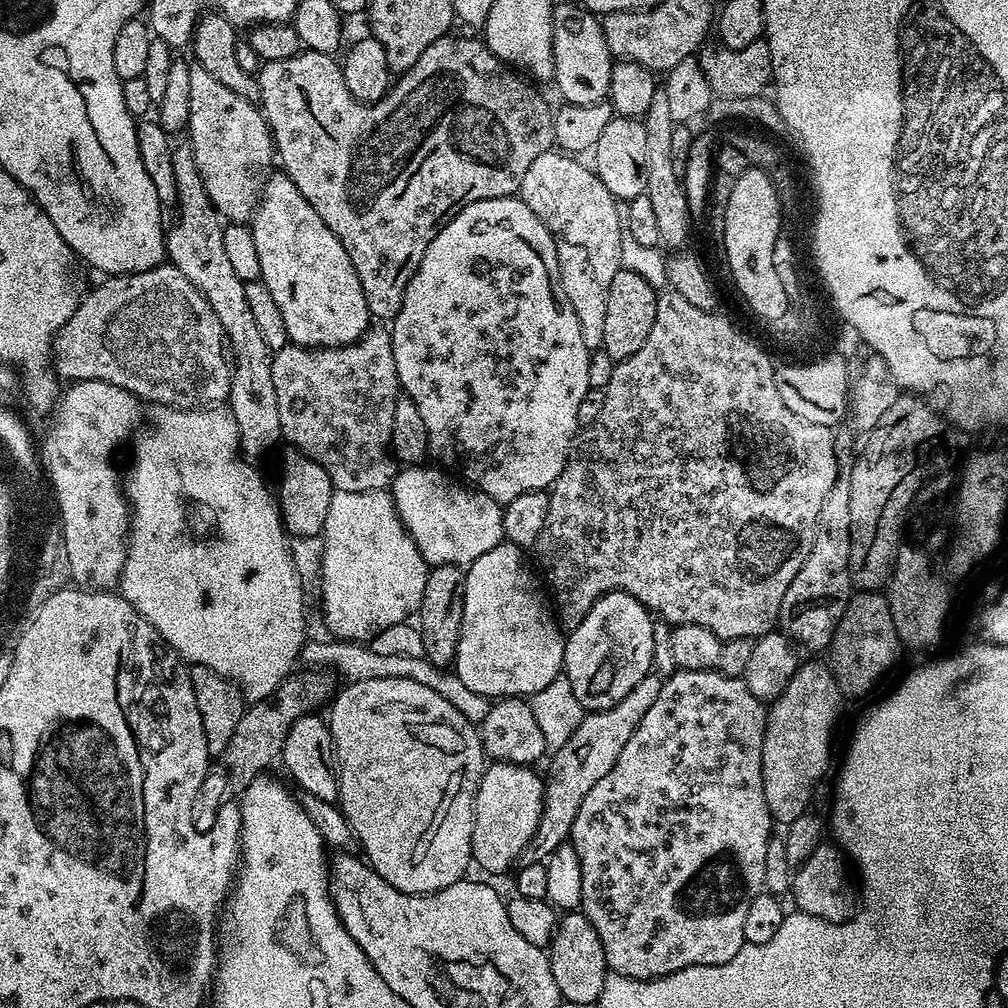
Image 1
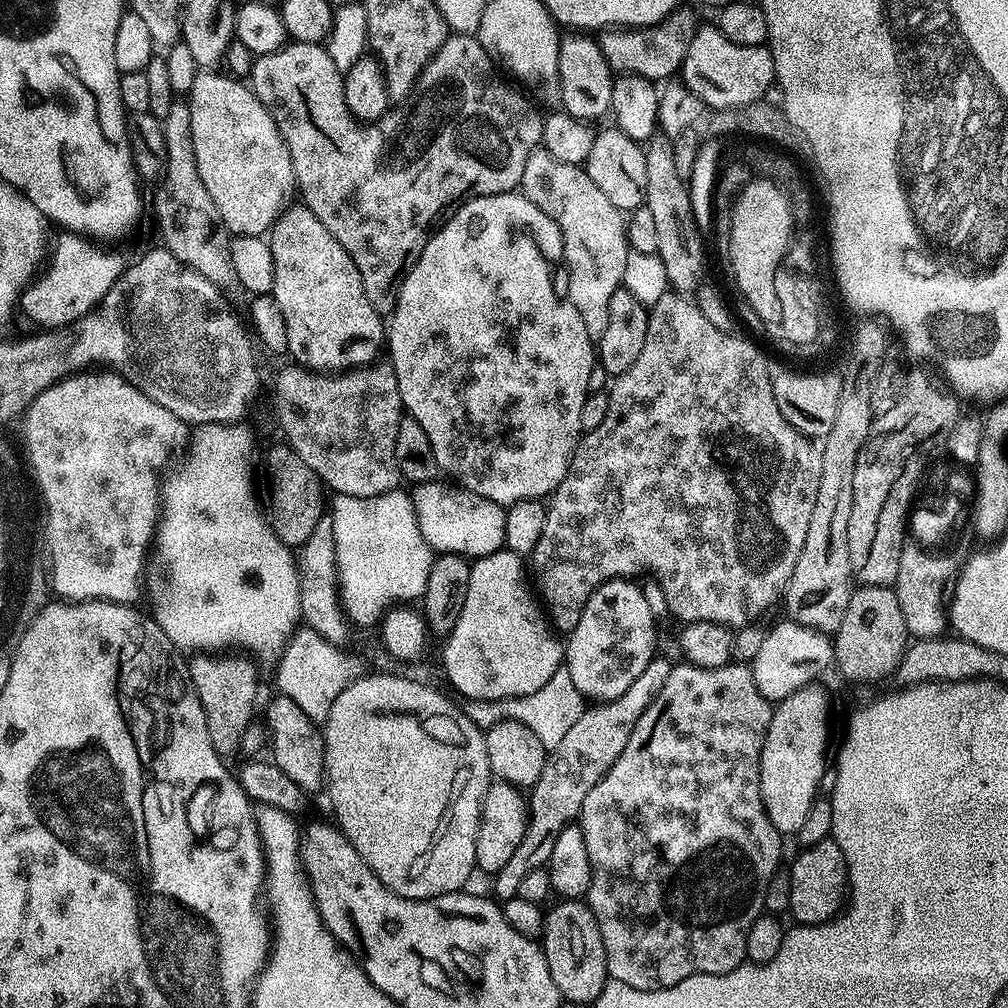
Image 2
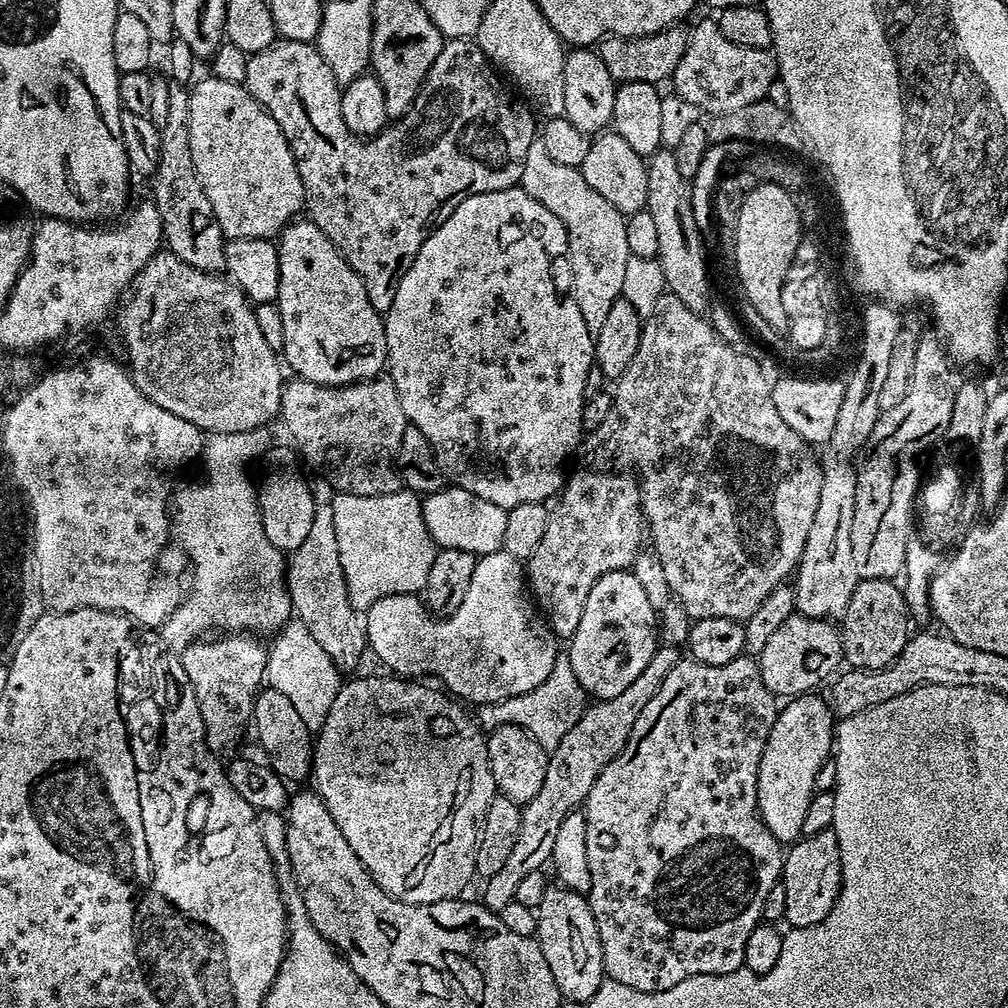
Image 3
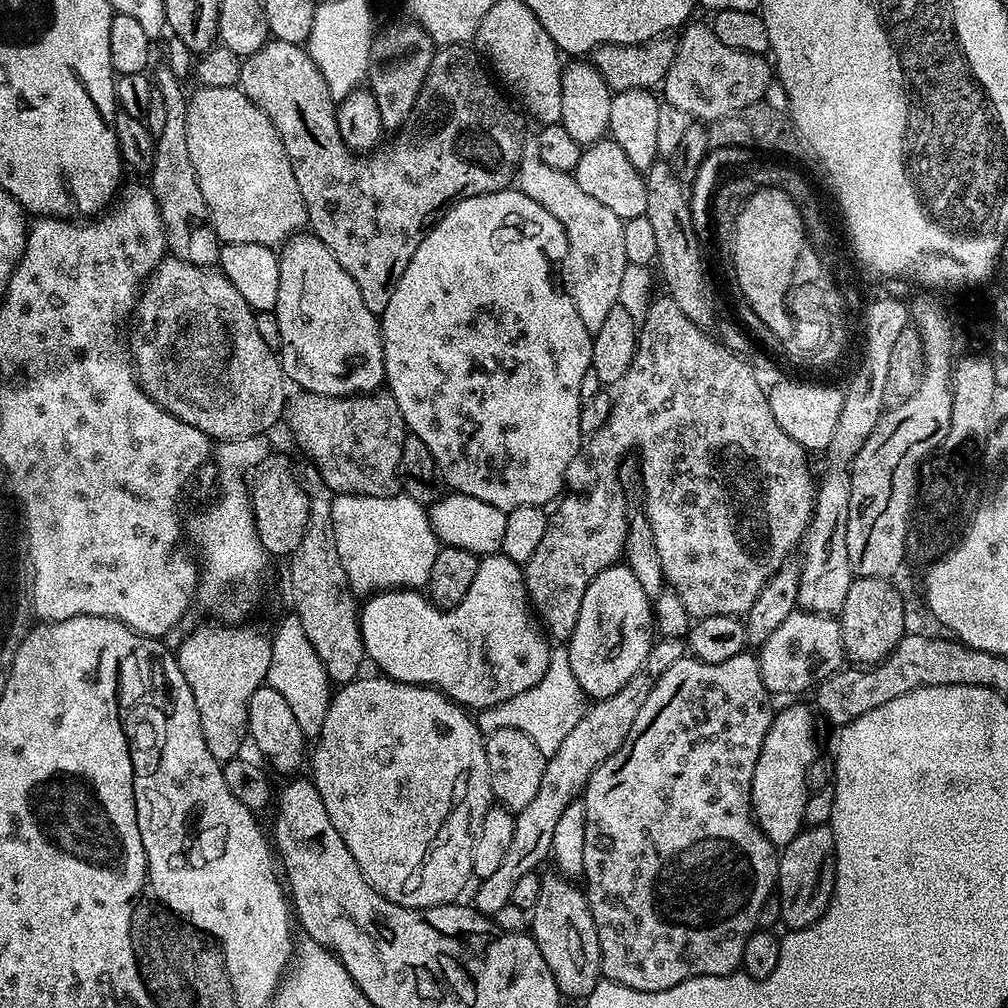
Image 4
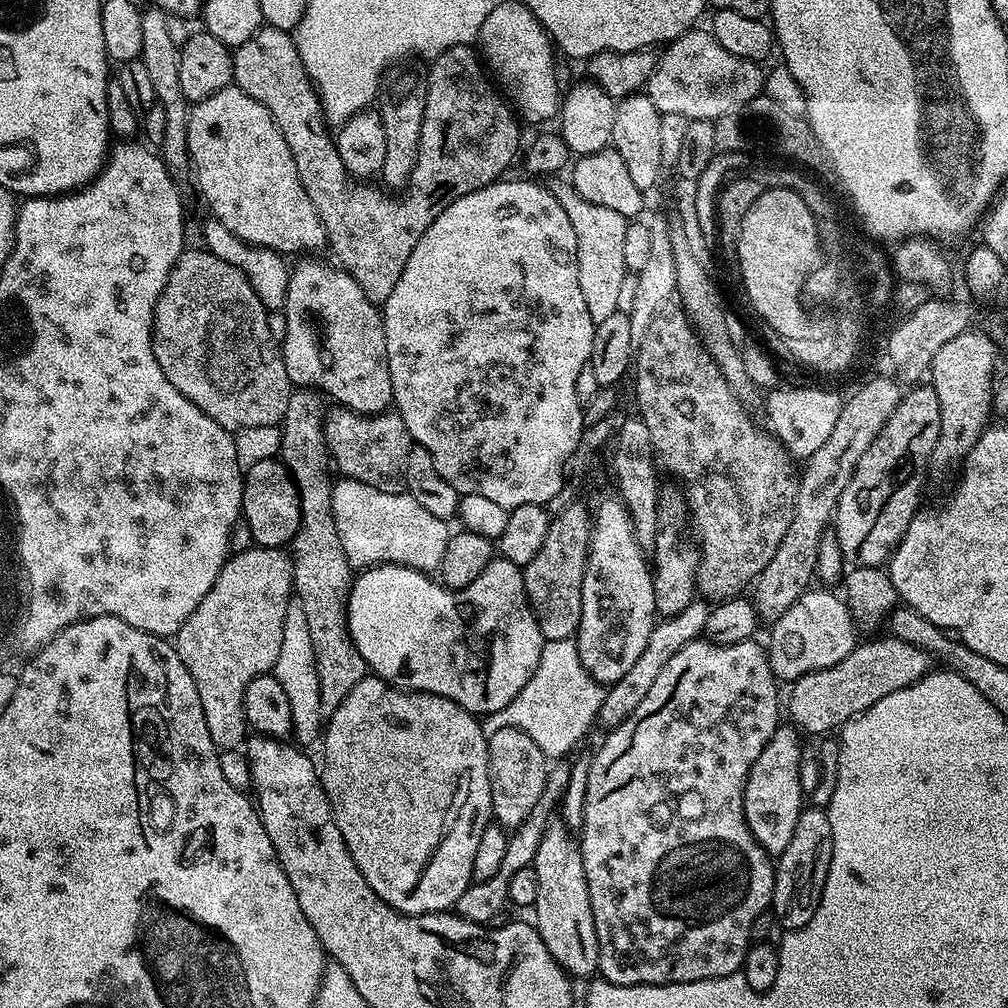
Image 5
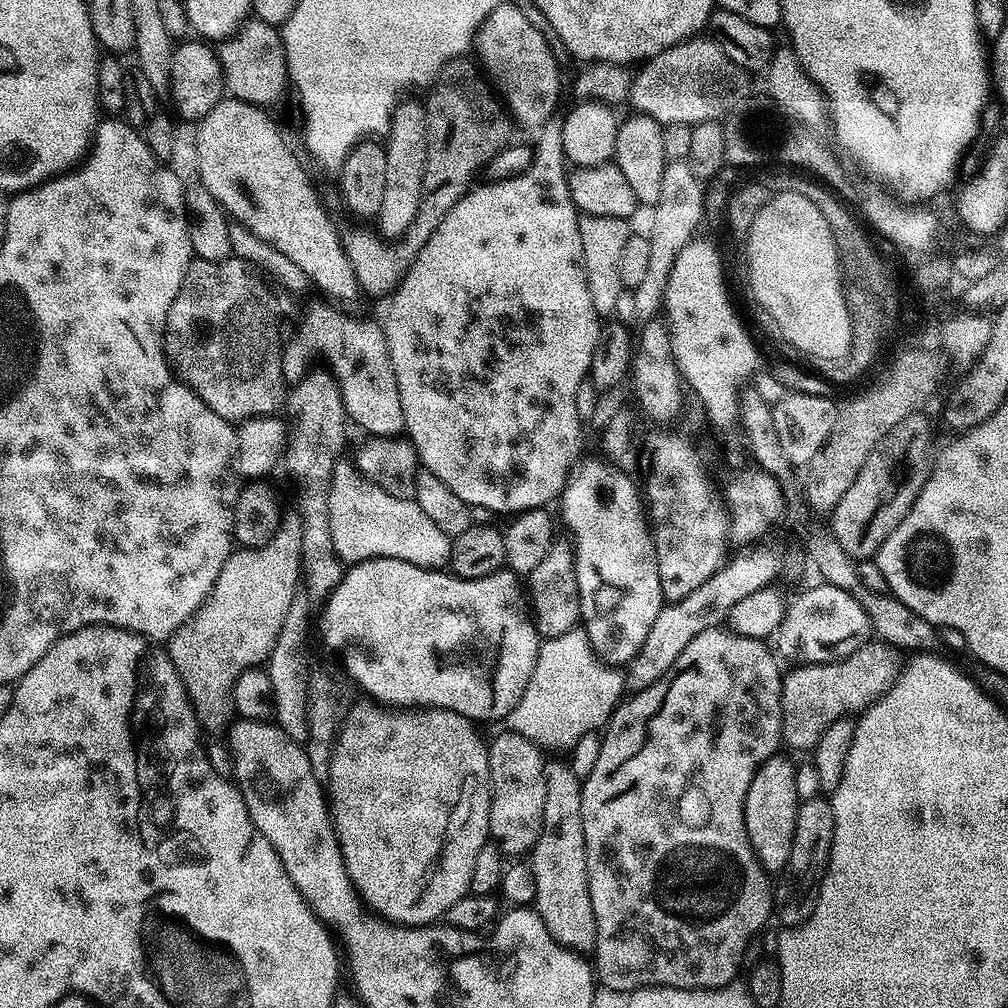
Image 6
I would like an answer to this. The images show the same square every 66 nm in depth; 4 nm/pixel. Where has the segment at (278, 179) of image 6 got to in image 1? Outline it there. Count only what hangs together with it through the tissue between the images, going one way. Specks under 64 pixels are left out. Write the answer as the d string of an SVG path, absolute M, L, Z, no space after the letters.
M193 63L190 67L190 118L186 136L194 150L194 162L198 162L198 174L202 174L206 194L217 212L233 224L251 221L264 190L266 173L274 164L272 132L263 111L253 101L222 86L222 82L202 70L200 64Z

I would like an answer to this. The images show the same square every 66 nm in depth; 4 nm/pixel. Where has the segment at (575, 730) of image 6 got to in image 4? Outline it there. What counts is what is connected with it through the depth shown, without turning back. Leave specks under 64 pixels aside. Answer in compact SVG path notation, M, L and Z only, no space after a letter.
M556 646L549 651L546 674L538 678L530 690L522 690L522 694L514 694L514 698L506 698L506 702L498 702L489 708L479 709L484 715L484 733L509 728L510 730L522 730L538 750L542 750L544 757L550 757L558 746L562 746L566 734L578 726L578 718L582 718L586 707L586 697L578 678L574 676L574 670L570 666L568 649L564 646Z

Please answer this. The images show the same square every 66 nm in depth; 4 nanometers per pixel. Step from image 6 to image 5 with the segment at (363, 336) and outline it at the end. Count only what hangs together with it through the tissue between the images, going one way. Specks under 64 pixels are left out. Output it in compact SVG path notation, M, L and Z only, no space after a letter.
M320 258L301 259L304 261L297 268L295 265L288 273L286 302L282 309L282 351L286 374L292 379L293 385L304 390L319 390L325 397L333 396L337 405L349 408L352 412L383 412L393 403L393 399L381 309L369 302L366 294L362 294L362 286L354 282L349 272L331 263L323 264L316 259Z

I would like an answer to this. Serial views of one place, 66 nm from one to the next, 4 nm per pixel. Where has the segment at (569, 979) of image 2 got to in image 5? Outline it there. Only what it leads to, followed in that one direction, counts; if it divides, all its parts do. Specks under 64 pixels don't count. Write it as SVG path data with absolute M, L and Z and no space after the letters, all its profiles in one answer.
M562 819L549 820L538 846L538 854L532 859L532 867L538 874L538 898L534 905L536 933L542 942L546 942L546 950L550 950L550 954L563 966L569 977L591 977L600 966L598 934L594 930L580 846L573 829Z

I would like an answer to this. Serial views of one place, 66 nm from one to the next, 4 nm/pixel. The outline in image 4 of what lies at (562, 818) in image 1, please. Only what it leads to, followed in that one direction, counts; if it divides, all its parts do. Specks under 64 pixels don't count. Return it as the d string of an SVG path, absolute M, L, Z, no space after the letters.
M674 636L657 639L646 658L643 670L634 678L630 678L630 682L626 682L626 686L622 686L618 694L610 694L610 698L602 698L585 707L582 718L578 718L578 726L574 726L574 730L566 734L562 746L558 746L558 750L554 750L554 754L547 757L546 770L542 774L542 782L538 785L533 800L527 806L522 806L520 812L515 813L514 838L510 838L510 850L506 850L506 858L502 858L498 870L494 870L490 878L475 885L476 893L473 894L471 903L477 912L493 918L502 906L512 902L517 882L525 874L536 872L539 864L544 859L549 859L558 818L565 813L566 806L583 793L597 766L606 762L606 758L610 758L610 754L614 754L614 750L622 746L626 734L630 734L630 726L634 726L634 717L638 710L642 710L642 705L646 703L646 694L650 694L652 689L653 674L664 672L670 666L674 666L674 662L685 659L685 656L686 644L683 639Z

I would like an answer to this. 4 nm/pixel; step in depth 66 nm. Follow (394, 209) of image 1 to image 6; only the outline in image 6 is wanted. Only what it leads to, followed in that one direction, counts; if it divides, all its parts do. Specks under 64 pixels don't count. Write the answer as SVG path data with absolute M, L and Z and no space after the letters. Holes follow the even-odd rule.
M255 18L249 19L239 32L234 33L219 45L218 55L224 71L224 86L229 97L245 100L247 104L269 106L268 104L278 103L283 98L284 91L289 91L290 81L288 79L288 63L284 53L284 41L277 25L267 24ZM457 58L446 62L440 68L434 83L431 85L428 100L426 99L426 115L428 117L428 164L424 168L424 177L420 190L418 212L408 229L395 242L389 242L379 231L371 232L368 228L352 228L343 233L344 253L354 270L359 291L368 296L391 297L402 278L408 273L412 259L420 253L420 248L438 230L442 218L457 202L473 187L476 175L483 173L488 163L493 160L502 149L509 147L512 136L513 121L506 111L505 105L498 99L497 93L490 87L489 81L482 75L481 69L468 61L468 58Z

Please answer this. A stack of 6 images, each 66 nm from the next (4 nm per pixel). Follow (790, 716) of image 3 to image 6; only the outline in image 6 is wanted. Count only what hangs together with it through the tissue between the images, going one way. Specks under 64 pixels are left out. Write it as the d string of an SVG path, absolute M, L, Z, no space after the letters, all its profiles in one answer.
M784 754L772 756L754 774L744 803L744 821L750 846L764 866L765 872L779 874L790 858L790 846L794 846L796 815L802 803L802 795L796 789L796 768Z

